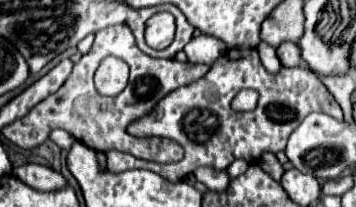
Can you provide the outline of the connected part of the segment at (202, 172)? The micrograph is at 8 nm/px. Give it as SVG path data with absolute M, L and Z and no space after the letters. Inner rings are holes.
M198 167L194 171L194 175L210 191L224 191L228 187L228 183L230 183L230 177L228 177L228 171L226 169L224 171L216 171L212 167Z

